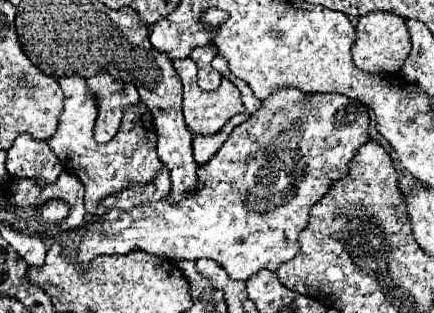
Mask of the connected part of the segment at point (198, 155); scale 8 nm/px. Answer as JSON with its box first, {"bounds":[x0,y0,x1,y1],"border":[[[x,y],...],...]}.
{"bounds":[192,113,250,165],"border":[[[248,113],[234,115],[218,133],[206,135],[206,137],[194,137],[194,139],[192,139],[192,150],[196,164],[202,165],[202,163],[206,163],[206,161],[216,153],[216,149],[226,141],[226,137],[230,135],[230,131],[232,131],[236,125],[240,125],[242,121],[246,121],[246,117],[250,117],[250,115],[248,115]]]}

